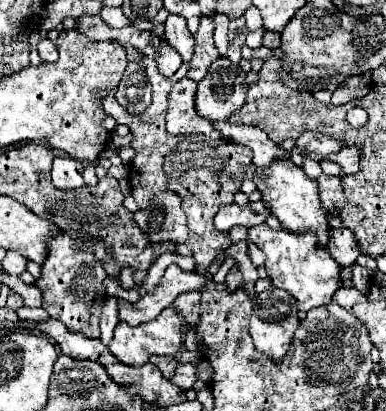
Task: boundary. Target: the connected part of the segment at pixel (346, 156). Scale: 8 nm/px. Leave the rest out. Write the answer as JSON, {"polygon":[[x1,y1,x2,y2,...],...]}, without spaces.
{"polygon":[[344,147,344,149,340,149,334,157,330,157,330,161,334,161,334,163,338,163,340,165,340,169,342,169,342,173,340,173,340,179,344,179,344,177,348,177,348,175,354,175,354,173,358,173,358,161,360,161,360,151,358,149,354,149,354,147]]}

